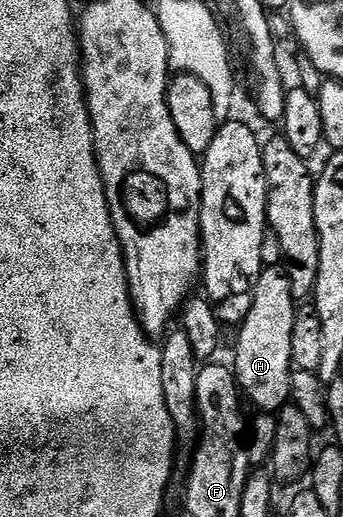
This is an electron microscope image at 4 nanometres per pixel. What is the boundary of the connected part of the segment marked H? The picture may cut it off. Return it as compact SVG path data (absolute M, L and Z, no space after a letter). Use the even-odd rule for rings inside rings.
M261 268L252 290L252 306L239 326L236 337L236 383L245 398L249 397L257 410L275 414L291 398L291 377L294 370L290 339L296 318L297 302L292 300L290 283L283 268Z

